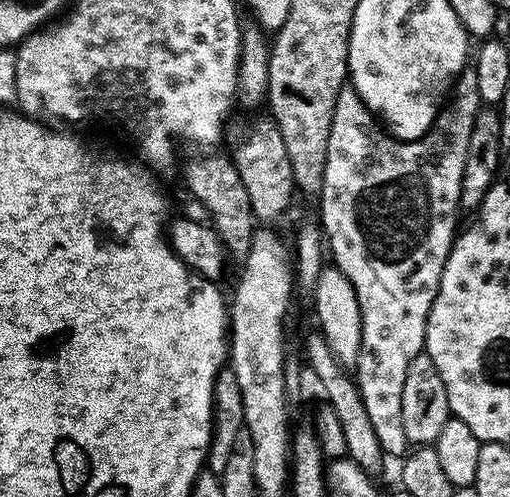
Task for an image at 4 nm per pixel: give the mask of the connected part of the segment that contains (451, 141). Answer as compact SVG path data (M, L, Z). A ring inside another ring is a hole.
M471 68L458 74L451 97L437 113L429 133L414 142L400 142L386 132L352 88L342 88L335 100L331 136L327 140L325 176L320 179L319 221L332 265L351 280L351 288L355 288L355 296L359 296L363 340L355 367L355 381L363 396L363 408L367 408L367 417L371 419L375 436L379 436L379 444L386 455L404 455L410 445L403 432L403 380L407 380L407 364L425 349L427 316L437 295L449 250L453 247L453 225L457 222L461 201L463 160L467 156L475 116L482 108L479 80Z

